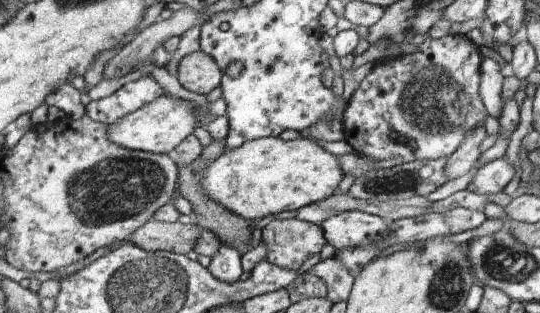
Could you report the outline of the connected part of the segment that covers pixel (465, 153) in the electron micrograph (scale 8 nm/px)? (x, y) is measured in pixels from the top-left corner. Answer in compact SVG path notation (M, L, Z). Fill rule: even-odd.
M483 125L477 126L470 135L466 135L465 141L458 150L449 157L446 165L450 179L460 177L470 170L479 157L479 142L487 135Z

